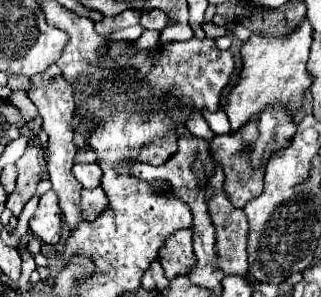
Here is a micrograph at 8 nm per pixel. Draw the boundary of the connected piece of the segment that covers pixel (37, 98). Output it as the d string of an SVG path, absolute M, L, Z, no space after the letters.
M50 66L50 70L46 70L44 74L38 74L32 78L34 88L28 92L30 100L36 104L44 124L44 132L48 134L48 150L50 150L50 162L48 162L48 174L50 174L50 182L52 182L52 190L58 194L60 198L60 208L64 212L64 220L70 226L70 230L74 230L74 226L78 226L84 218L80 214L80 190L82 184L72 176L72 164L74 164L74 156L76 156L76 146L74 146L74 132L70 130L70 122L72 122L72 112L74 112L74 100L72 100L72 90L70 84L62 78L62 72L58 70L58 66Z

